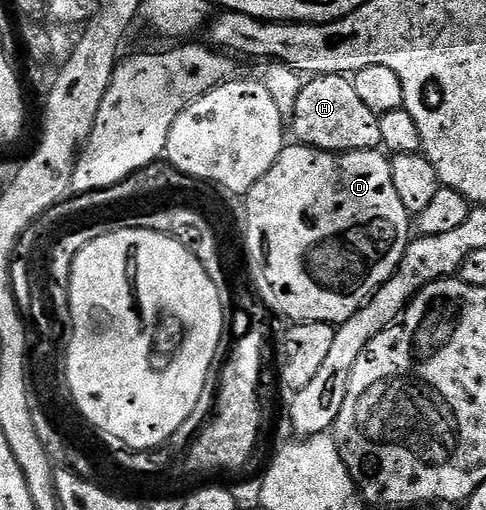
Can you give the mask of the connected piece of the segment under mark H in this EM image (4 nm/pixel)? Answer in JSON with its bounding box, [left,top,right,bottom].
[291,75,381,153]

